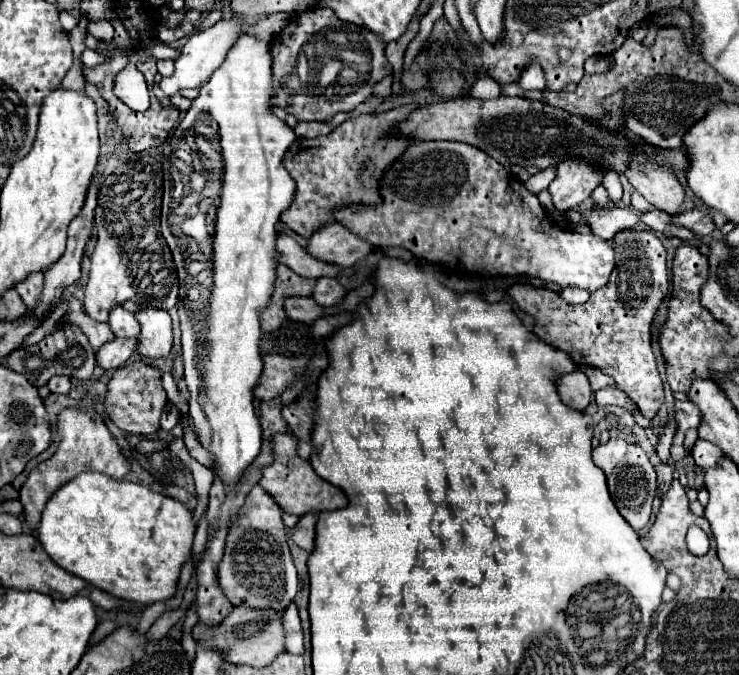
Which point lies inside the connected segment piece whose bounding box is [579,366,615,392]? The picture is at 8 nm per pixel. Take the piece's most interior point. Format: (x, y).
(598, 380)

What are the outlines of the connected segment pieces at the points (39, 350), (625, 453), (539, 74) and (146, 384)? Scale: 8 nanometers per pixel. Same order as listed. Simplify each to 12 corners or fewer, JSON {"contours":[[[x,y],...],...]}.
{"contours":[[[75,326],[13,350],[5,364],[35,388],[87,380],[95,352]],[[611,436],[593,450],[619,514],[641,530],[657,474],[639,444]],[[539,64],[523,70],[517,84],[523,90],[545,88]],[[145,360],[107,384],[105,412],[131,436],[153,436],[167,406],[163,372]]]}

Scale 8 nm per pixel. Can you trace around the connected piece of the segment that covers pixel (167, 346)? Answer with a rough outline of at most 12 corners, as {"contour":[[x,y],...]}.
{"contour":[[141,306],[137,354],[165,358],[171,350],[171,316]]}

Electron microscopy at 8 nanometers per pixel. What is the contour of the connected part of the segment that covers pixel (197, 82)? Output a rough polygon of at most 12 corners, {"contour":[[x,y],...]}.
{"contour":[[239,18],[189,36],[159,88],[199,88],[243,32]]}

